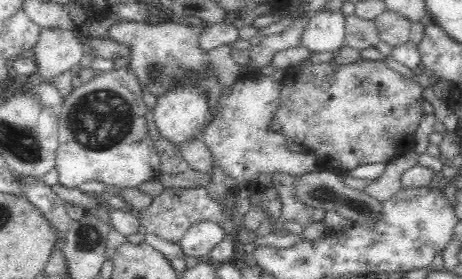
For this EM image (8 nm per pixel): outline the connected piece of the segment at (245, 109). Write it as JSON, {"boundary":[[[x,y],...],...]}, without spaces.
{"boundary":[[[258,73],[238,79],[232,86],[232,92],[225,94],[216,76],[208,76],[202,82],[208,92],[209,113],[215,116],[204,130],[202,140],[213,157],[220,161],[218,171],[222,171],[225,177],[236,177],[238,184],[248,184],[250,189],[256,186],[261,172],[271,175],[274,172],[283,172],[297,177],[320,168],[314,153],[289,151],[282,135],[271,131],[275,112],[279,109],[283,84],[284,80],[275,81],[272,76]]]}

